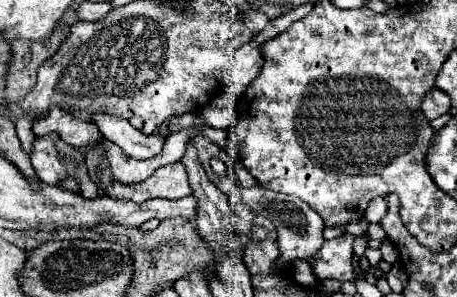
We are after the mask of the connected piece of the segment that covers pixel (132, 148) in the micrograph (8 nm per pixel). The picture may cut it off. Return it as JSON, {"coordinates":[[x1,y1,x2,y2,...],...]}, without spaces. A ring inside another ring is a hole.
{"coordinates":[[100,115,96,117,96,127,100,133,104,133,104,139,116,143,128,157,140,157,150,159,162,153,162,147,168,139,168,135,144,135,142,131,134,129,126,119]]}

